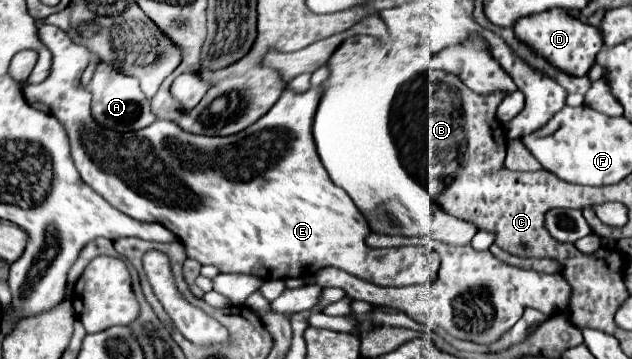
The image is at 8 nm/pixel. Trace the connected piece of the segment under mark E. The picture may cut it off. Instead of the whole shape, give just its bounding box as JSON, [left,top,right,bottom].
[25,26,439,286]

